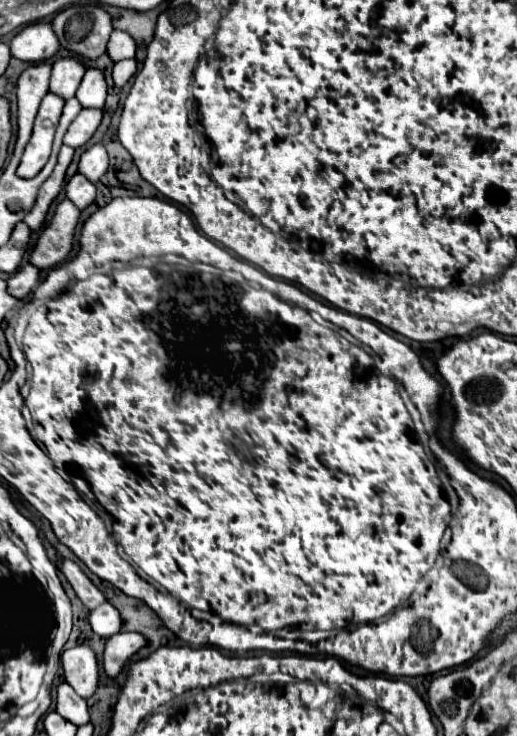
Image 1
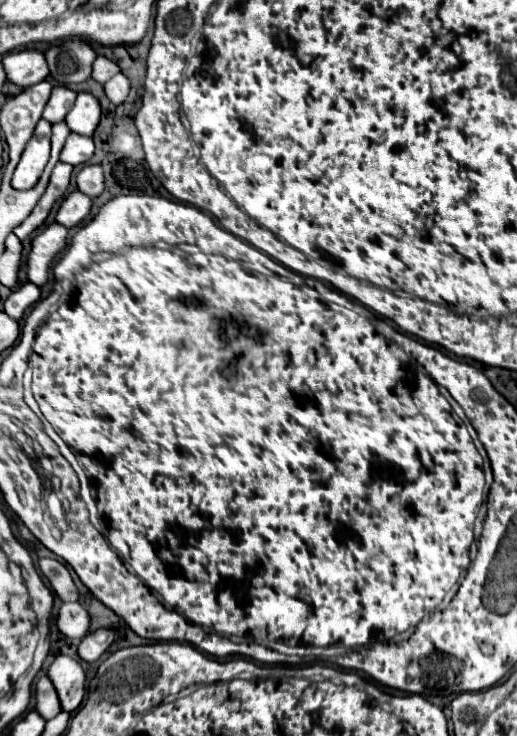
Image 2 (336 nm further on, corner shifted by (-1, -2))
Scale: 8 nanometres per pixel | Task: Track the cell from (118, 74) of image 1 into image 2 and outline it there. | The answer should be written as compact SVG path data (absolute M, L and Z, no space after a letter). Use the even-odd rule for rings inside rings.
M118 72L104 84L104 90L112 104L122 104L130 92L130 80L122 72Z

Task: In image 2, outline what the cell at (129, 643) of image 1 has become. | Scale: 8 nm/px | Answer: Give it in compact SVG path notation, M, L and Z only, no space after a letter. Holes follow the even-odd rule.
M98 628L90 634L84 636L84 640L78 646L78 656L82 656L82 660L86 662L96 662L114 642L114 632L108 628Z

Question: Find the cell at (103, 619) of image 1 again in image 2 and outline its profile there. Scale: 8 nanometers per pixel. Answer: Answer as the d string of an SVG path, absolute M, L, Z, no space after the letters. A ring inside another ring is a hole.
M80 602L62 604L58 610L58 628L70 638L84 638L90 630L90 614Z

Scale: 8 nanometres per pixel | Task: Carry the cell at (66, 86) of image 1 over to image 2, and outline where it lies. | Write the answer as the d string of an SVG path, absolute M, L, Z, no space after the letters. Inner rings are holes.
M54 86L42 116L52 124L62 122L66 118L66 114L70 112L70 108L74 106L74 100L76 100L76 92L72 92L66 86Z

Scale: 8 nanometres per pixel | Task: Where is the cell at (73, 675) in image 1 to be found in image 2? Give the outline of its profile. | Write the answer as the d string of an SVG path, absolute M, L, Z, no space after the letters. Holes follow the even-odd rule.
M58 656L48 668L48 678L54 682L62 710L74 712L86 698L86 672L72 656Z

